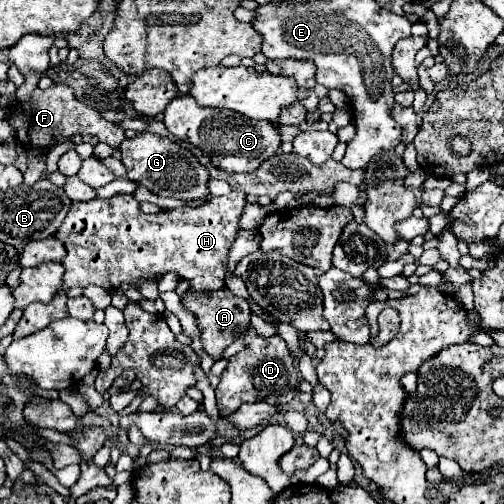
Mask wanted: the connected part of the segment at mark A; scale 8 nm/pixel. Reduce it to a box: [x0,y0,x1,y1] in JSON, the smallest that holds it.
[182,288,250,360]

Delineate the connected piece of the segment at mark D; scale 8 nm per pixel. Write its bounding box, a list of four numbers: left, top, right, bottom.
[216,328,298,416]

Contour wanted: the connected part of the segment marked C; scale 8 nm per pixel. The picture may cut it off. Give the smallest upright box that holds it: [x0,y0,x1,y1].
[164,94,282,174]

